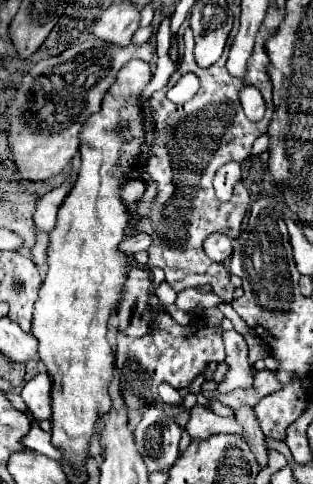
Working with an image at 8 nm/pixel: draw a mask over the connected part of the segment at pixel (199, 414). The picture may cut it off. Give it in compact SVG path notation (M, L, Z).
M195 406L191 410L191 418L189 418L185 430L191 434L191 438L199 438L199 440L205 440L219 432L243 434L243 428L235 418L221 418L203 406Z

